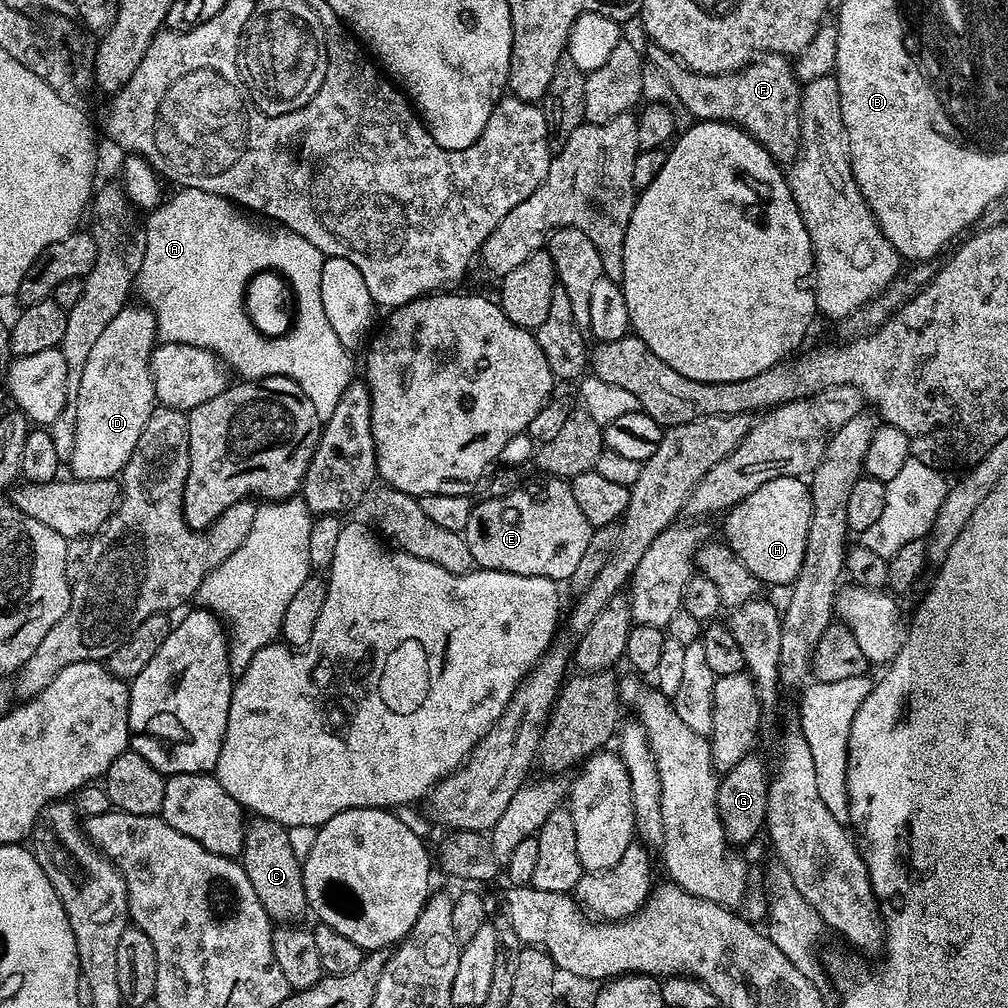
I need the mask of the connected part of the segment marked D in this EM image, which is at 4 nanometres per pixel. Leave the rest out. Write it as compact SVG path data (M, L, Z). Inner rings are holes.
M129 303L114 314L110 326L106 326L94 341L86 366L82 366L82 382L78 382L78 430L74 430L74 450L70 461L71 475L78 480L119 477L126 462L130 462L130 454L134 454L134 446L138 446L138 438L142 438L142 430L146 430L146 422L150 422L150 414L158 407L156 382L152 379L150 366L152 350L158 343L156 319L147 306L135 303Z

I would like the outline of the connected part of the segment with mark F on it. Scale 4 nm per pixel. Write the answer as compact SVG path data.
M649 43L647 47L647 63L658 69L662 78L666 78L675 103L680 103L692 115L692 118L697 121L721 120L724 124L733 124L746 130L781 166L791 165L792 161L800 155L800 93L802 84L796 78L796 69L790 63L789 57L764 54L749 64L747 68L740 69L739 72L727 72L724 76L707 76L690 71L682 61L676 60L657 44Z

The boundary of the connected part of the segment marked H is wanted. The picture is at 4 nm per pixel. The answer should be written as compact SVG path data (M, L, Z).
M801 477L774 478L774 482L758 486L754 494L746 494L742 502L728 509L723 517L723 539L761 585L790 586L802 570L811 513L812 496L808 492L808 484Z

